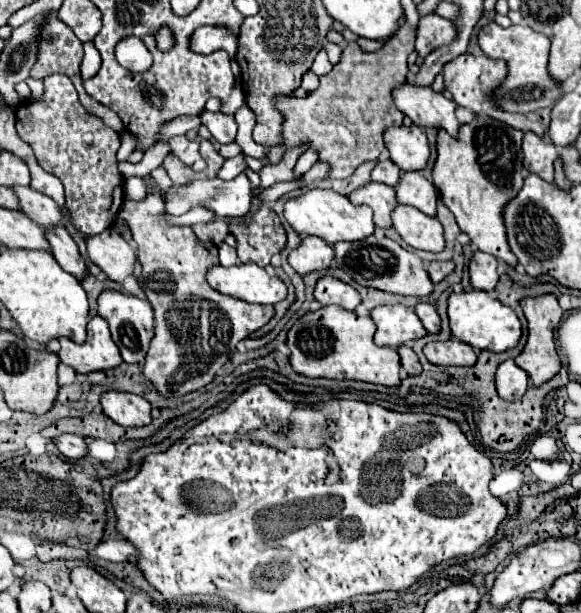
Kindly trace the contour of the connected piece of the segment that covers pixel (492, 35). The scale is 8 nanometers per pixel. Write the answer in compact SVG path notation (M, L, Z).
M490 22L480 28L478 32L478 46L488 58L504 58L508 64L508 74L504 82L492 94L492 100L498 108L508 112L528 114L546 106L552 106L554 100L560 96L560 86L552 82L548 76L548 38L544 34L534 32L528 26L511 25L502 28L496 22Z

